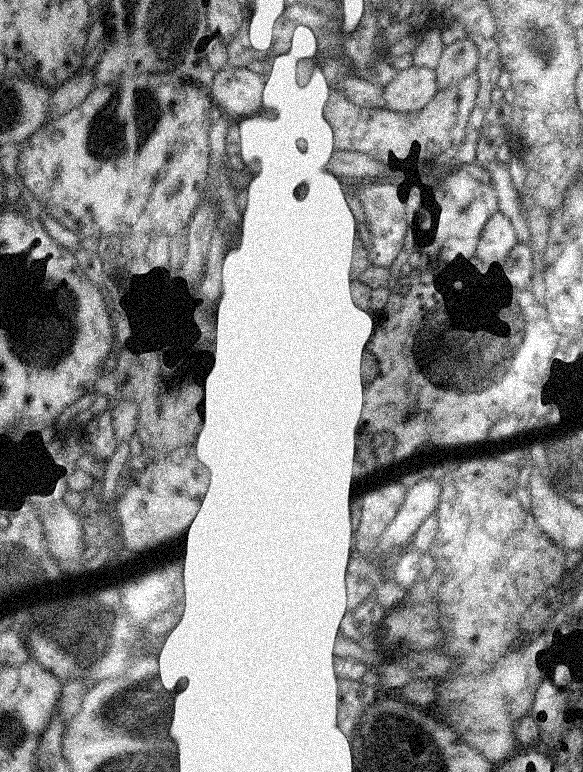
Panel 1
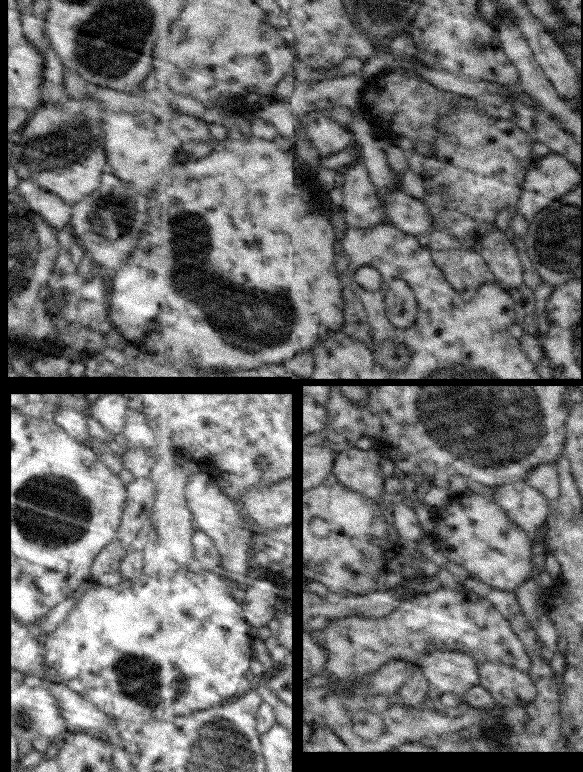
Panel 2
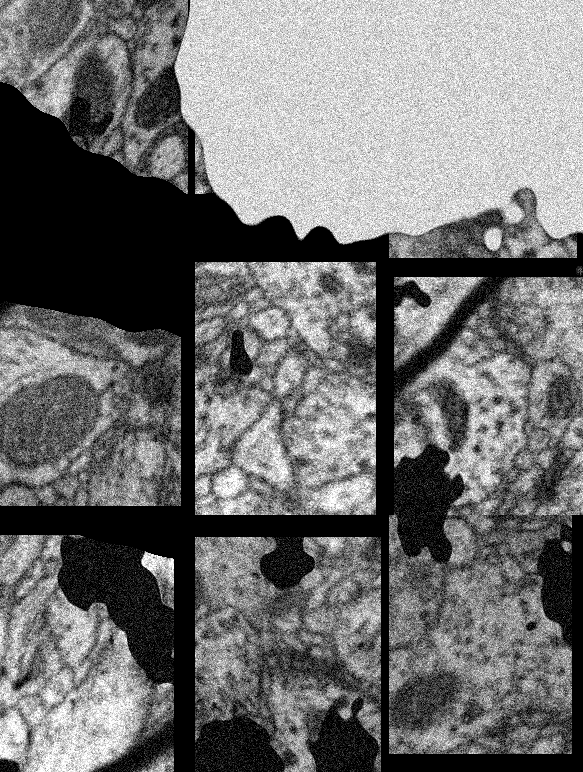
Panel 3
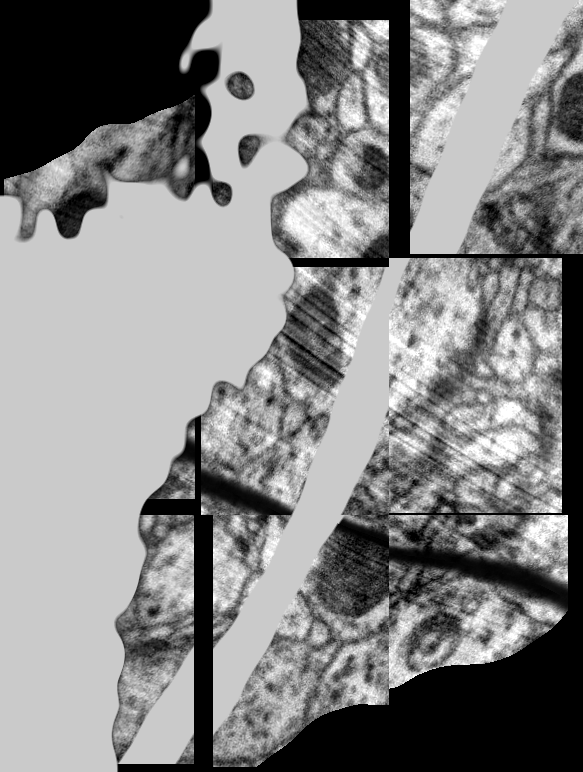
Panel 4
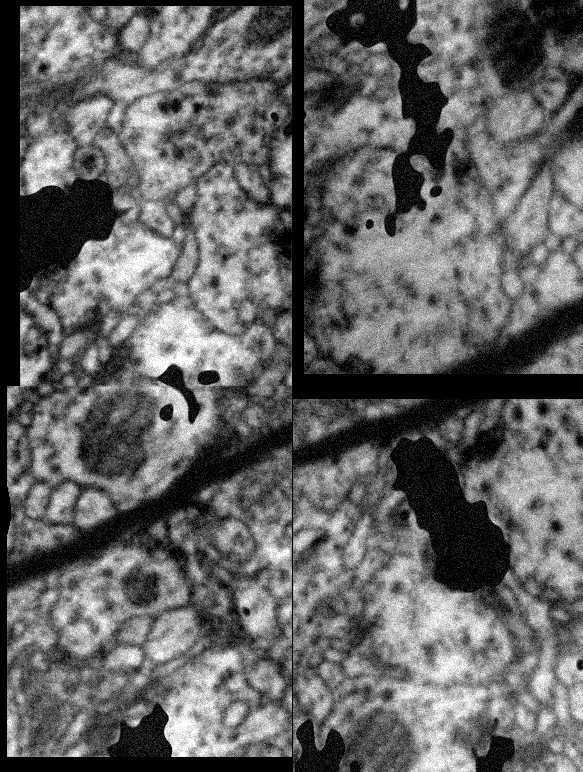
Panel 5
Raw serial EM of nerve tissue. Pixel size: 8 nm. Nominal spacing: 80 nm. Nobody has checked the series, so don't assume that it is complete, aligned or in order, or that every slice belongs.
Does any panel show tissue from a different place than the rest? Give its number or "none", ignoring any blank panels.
3

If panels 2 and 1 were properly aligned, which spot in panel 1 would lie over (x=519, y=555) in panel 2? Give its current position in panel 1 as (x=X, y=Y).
(x=484, y=196)

